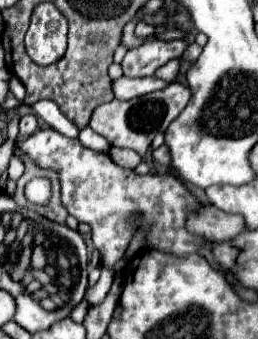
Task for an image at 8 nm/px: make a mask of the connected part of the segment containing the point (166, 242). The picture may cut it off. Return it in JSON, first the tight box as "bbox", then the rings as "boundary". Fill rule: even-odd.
{"bbox":[16,128,204,276],"boundary":[[[54,128],[38,130],[32,136],[18,140],[16,146],[24,150],[38,166],[54,168],[60,172],[64,208],[78,222],[86,222],[92,226],[92,240],[96,250],[100,252],[100,264],[102,268],[108,268],[114,276],[118,274],[116,264],[124,256],[134,232],[138,228],[144,228],[146,224],[154,226],[146,240],[148,248],[160,248],[184,256],[196,252],[198,244],[204,242],[198,236],[186,232],[184,228],[186,212],[196,210],[198,200],[186,190],[186,186],[178,178],[168,174],[138,176],[134,170],[118,166],[108,154],[84,148],[78,138],[66,138]],[[134,212],[142,212],[144,218],[140,224],[132,224],[128,220],[128,216]]]}

